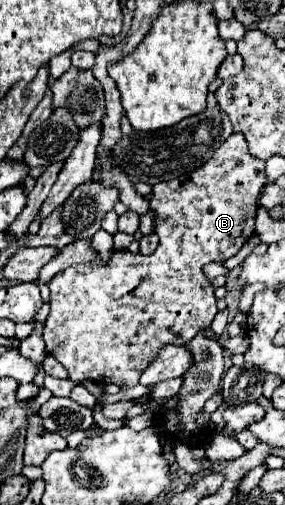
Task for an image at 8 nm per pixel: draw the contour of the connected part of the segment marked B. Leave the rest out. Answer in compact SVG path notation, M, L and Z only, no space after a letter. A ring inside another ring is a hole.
M232 133L214 155L194 173L154 185L150 211L154 213L154 233L160 237L158 249L144 257L144 263L126 263L126 251L112 251L110 261L78 263L56 273L50 281L50 315L43 329L47 353L60 361L72 381L114 383L120 391L138 385L144 367L158 355L162 345L184 345L216 315L212 283L204 277L204 265L226 261L236 255L254 235L258 199L266 187L264 161L250 155L242 133Z

